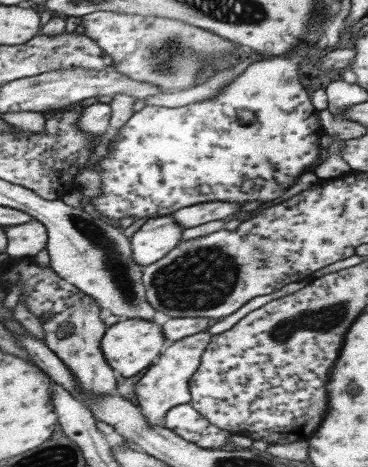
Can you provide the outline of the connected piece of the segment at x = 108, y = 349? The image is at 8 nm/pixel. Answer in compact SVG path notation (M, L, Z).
M123 318L115 322L113 326L109 326L101 338L101 352L103 352L105 362L125 378L131 378L143 368L149 368L163 354L165 348L167 348L167 342L163 338L161 326L157 326L155 322L147 322L147 320L125 320Z

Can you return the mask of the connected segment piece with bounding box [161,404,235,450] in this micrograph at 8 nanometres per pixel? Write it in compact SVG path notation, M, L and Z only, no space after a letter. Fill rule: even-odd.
M191 404L173 406L165 414L161 428L167 428L167 430L175 432L183 440L193 442L195 446L205 448L205 450L219 450L221 446L231 442L229 440L231 436L235 436L229 430L221 430L221 428L213 426Z

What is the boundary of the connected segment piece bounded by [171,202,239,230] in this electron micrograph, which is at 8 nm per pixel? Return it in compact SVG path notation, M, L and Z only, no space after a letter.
M205 202L205 204L195 204L195 206L175 210L171 216L173 222L185 230L185 228L195 228L199 224L209 224L211 220L223 220L225 216L235 214L235 210L239 210L235 204Z

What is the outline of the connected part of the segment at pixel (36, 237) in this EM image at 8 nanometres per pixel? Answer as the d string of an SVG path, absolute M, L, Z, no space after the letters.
M41 222L5 228L7 254L19 258L35 258L47 246L47 228Z

